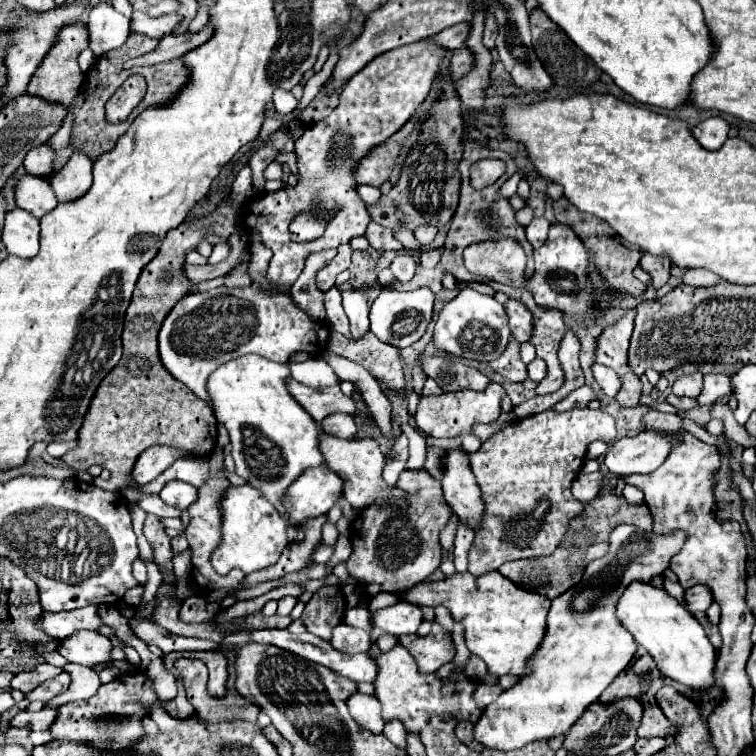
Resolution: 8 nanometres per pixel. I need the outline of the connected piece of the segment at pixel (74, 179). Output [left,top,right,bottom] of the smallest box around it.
[51,152,93,202]

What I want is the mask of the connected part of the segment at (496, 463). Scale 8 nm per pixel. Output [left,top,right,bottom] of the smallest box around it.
[467,408,615,574]

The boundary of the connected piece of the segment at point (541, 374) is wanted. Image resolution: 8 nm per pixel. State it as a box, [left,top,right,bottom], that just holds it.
[527,358,547,382]

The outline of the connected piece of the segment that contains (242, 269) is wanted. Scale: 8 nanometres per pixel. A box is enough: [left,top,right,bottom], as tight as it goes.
[225,264,252,288]

